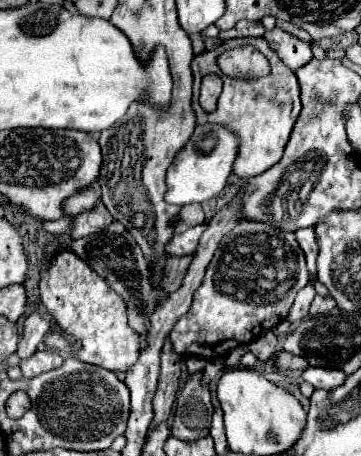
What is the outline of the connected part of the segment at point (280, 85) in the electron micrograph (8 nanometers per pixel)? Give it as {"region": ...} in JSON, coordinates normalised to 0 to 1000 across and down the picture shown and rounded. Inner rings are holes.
{"region":[[[729,81],[634,86],[634,90],[612,94],[607,103],[584,107],[584,112],[540,121],[529,147],[535,147],[535,169],[540,169],[540,182],[535,182],[535,239],[546,248],[546,270],[551,274],[601,270],[601,274],[634,279],[645,292],[657,292],[662,340],[657,340],[651,362],[645,362],[645,379],[662,393],[695,393],[706,384],[723,384],[745,366],[756,366],[778,349],[778,340],[789,331],[789,318],[801,309],[806,283],[812,283],[812,274],[828,257],[828,243],[834,243],[828,182],[823,182],[817,160],[762,121],[762,112],[745,107],[745,99]],[[668,99],[695,99],[695,103],[717,107],[745,129],[751,160],[740,169],[723,169],[723,173],[706,173],[706,178],[695,178],[695,173],[645,173],[645,169],[629,169],[629,164],[601,156],[601,125],[612,116],[623,116],[634,107],[651,107],[651,103],[668,103]],[[573,160],[596,160],[618,173],[618,204],[601,221],[596,248],[568,248],[551,230],[551,221],[546,221],[557,173]]]}

